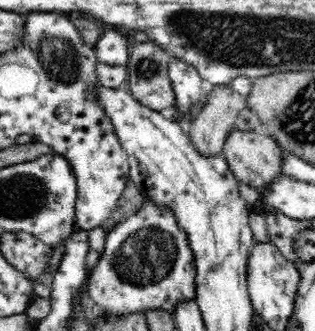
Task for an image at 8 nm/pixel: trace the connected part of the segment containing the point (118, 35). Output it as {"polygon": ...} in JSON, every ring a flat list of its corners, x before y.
{"polygon":[[115,28,106,30,93,49,98,62,111,66,126,66,132,44,129,33]]}

